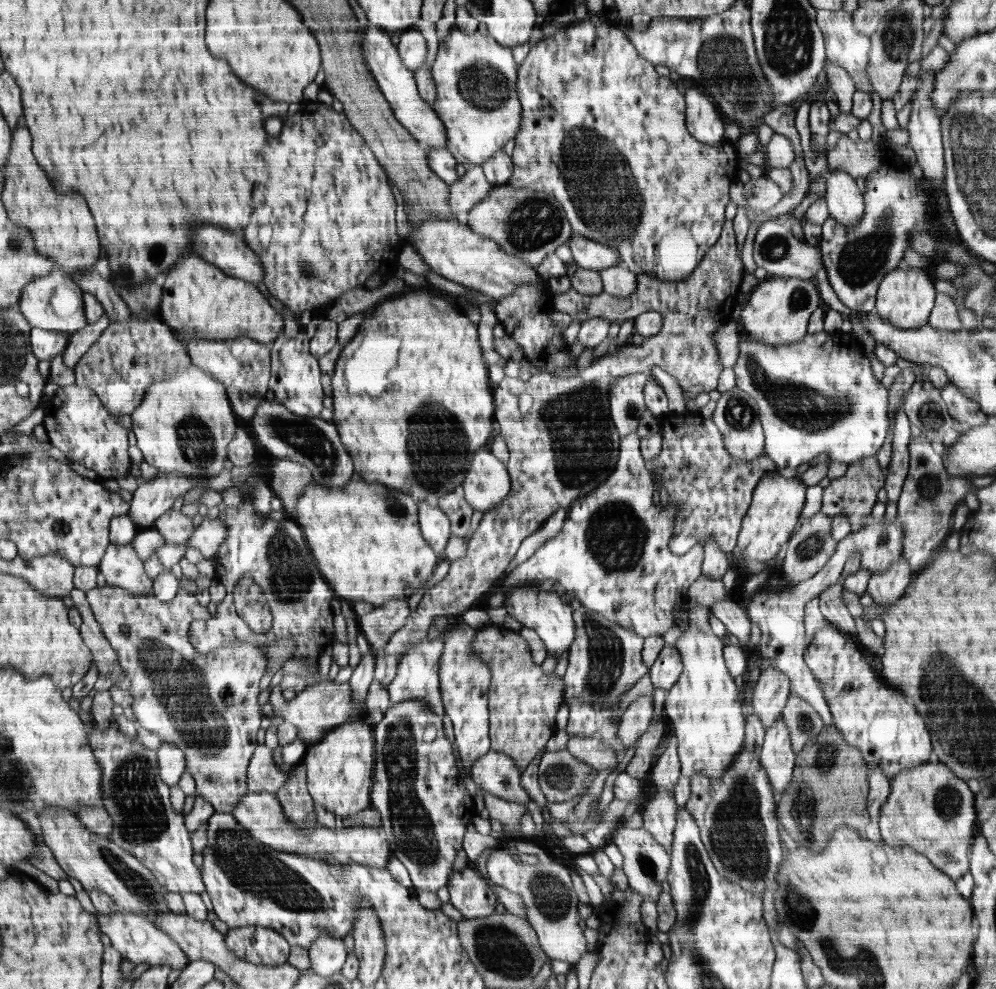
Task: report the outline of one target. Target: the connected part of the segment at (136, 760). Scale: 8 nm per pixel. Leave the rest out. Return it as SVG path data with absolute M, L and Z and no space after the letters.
M93 722L88 724L87 731L96 758L100 766L103 767L103 807L114 821L112 832L107 835L108 840L130 852L139 862L152 870L163 888L172 892L202 894L204 890L207 890L203 871L192 860L194 852L192 852L192 842L188 836L184 815L176 814L170 806L168 786L159 774L158 754L144 747L142 743L137 741L137 737L132 740L128 739L126 734L118 730L116 726L101 728L96 722Z

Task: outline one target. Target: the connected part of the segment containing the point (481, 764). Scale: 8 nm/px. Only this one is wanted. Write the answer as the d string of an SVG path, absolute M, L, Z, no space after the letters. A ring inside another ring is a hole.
M494 751L485 754L472 764L469 776L470 784L474 788L484 789L512 803L522 804L527 810L532 804L533 799L520 783L522 769L509 754Z

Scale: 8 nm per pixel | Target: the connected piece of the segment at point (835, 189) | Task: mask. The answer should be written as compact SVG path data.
M833 171L826 176L827 189L824 198L829 216L844 226L856 226L862 220L866 208L858 184L846 172Z

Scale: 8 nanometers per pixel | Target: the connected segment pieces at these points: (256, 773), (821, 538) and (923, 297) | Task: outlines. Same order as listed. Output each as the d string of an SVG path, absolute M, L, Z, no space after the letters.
M260 744L247 768L248 790L252 793L276 794L291 780L292 772L292 769L283 772L276 766L272 759L272 750L266 744Z
M818 510L812 518L802 520L800 530L797 530L792 540L788 542L786 556L782 562L784 578L794 584L802 583L813 578L832 557L838 542L832 538L832 516Z
M899 266L884 275L877 288L874 312L899 329L919 329L927 324L935 305L936 290L932 276L922 269Z

